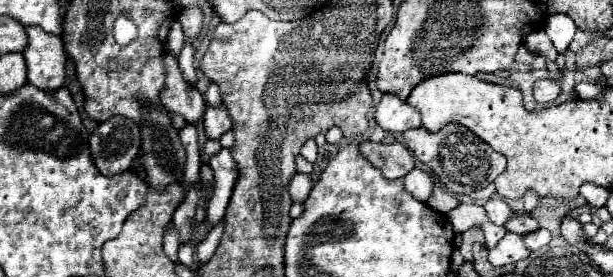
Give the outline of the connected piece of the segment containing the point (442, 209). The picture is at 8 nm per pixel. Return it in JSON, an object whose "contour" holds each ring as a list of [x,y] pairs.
{"contour":[[[429,172],[429,176],[433,178],[433,194],[427,200],[427,206],[431,206],[433,210],[437,210],[439,214],[447,214],[449,210],[453,210],[455,206],[459,206],[459,200],[451,194],[445,192],[445,188],[437,182],[437,178]]]}

